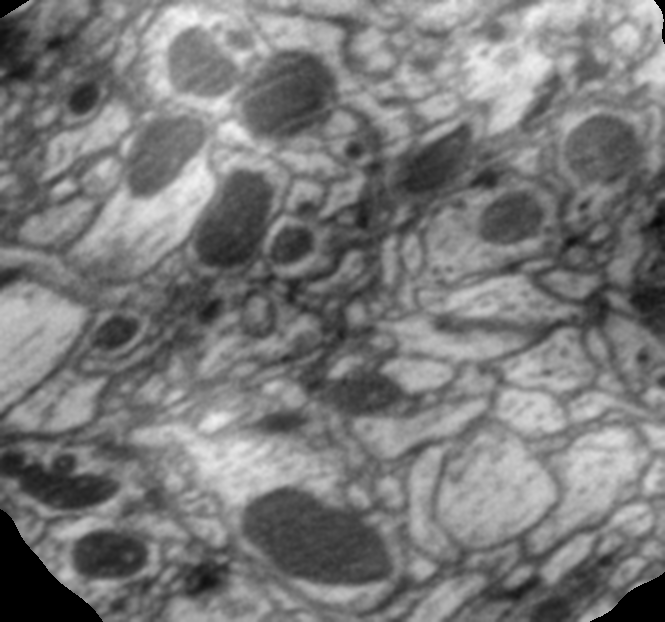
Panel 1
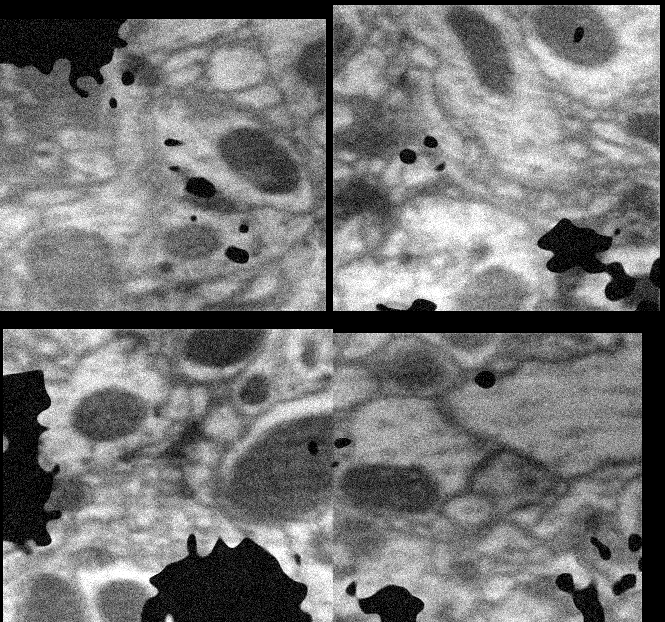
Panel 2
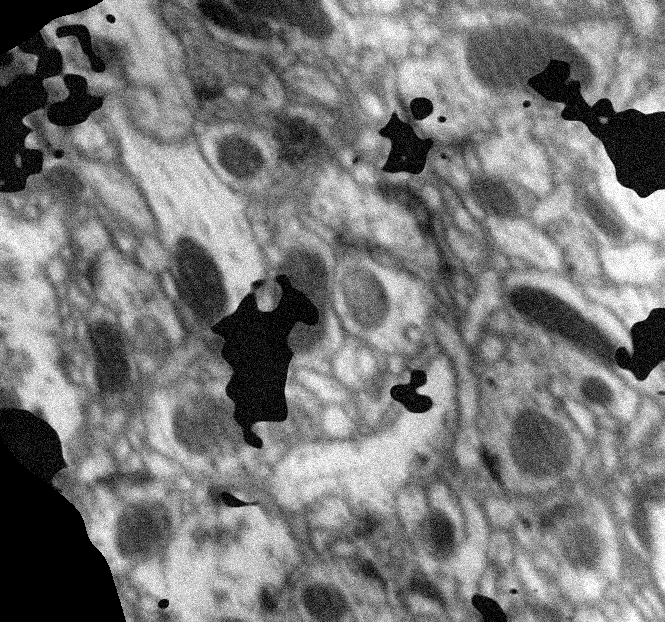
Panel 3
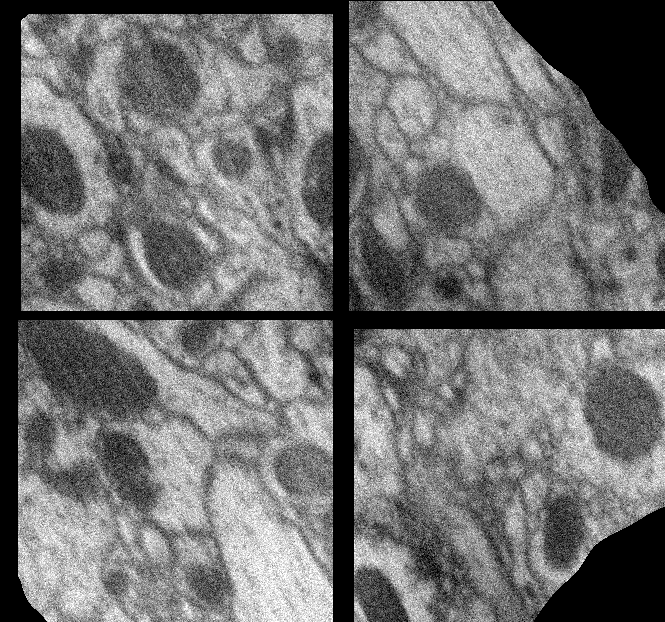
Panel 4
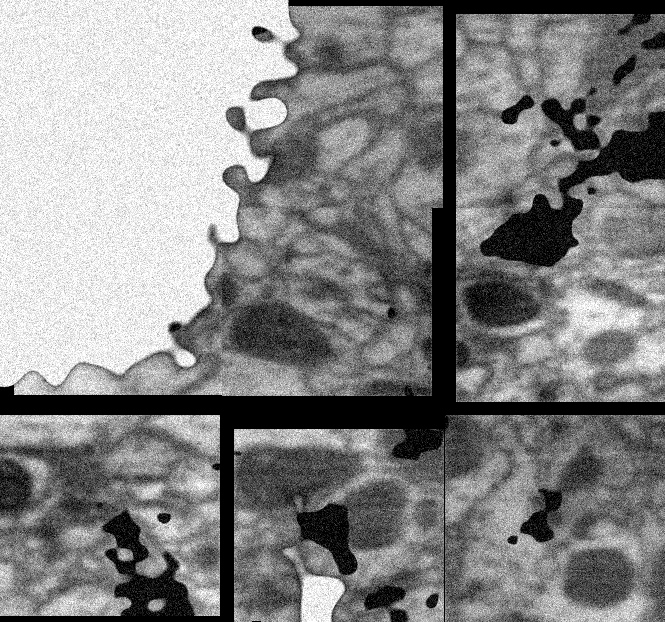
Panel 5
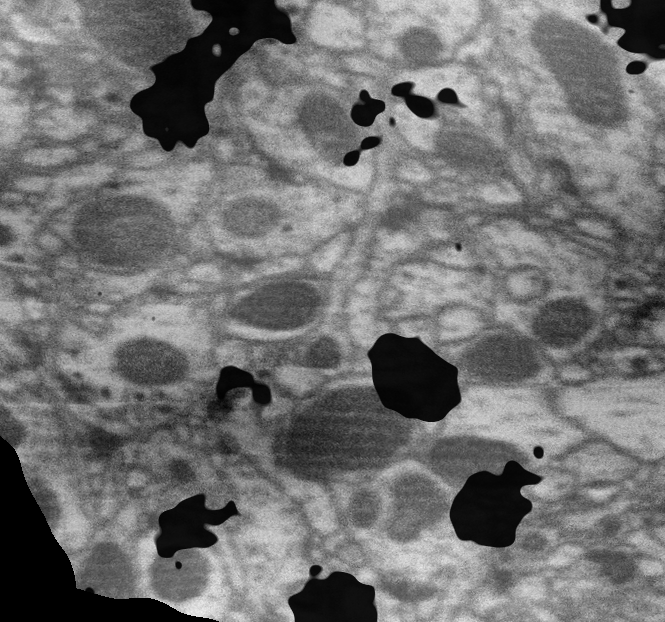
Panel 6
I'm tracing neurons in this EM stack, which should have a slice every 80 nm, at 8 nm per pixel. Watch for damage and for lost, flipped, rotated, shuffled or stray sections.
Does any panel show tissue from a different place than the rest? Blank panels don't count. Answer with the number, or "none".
none

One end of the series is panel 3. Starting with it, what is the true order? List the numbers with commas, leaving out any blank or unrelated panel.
3, 1, 5, 6, 2, 4

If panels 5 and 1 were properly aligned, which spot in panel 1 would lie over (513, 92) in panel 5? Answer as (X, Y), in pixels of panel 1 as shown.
(575, 341)

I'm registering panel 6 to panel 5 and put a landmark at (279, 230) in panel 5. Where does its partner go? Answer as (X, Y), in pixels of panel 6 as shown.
(488, 249)

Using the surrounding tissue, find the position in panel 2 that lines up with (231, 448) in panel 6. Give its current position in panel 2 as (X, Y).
(188, 491)

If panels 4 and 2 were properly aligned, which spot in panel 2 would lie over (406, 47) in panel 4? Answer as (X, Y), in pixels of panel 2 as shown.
(180, 52)

